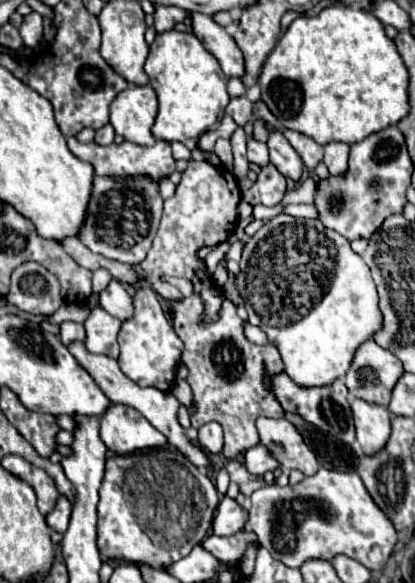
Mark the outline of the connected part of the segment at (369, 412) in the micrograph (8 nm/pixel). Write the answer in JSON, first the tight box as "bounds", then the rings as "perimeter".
{"bounds":[352,400,390,456],"perimeter":[[[362,400],[352,402],[356,440],[366,456],[380,452],[390,438],[390,412],[384,406],[368,404]]]}

